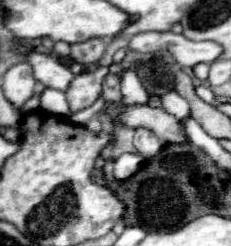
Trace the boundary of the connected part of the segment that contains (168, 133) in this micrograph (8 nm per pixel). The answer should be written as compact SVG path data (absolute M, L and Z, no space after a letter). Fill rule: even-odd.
M121 106L121 122L127 126L127 118L131 120L131 128L145 126L157 134L163 144L183 144L187 142L185 126L175 116L167 114L163 108L149 106Z

